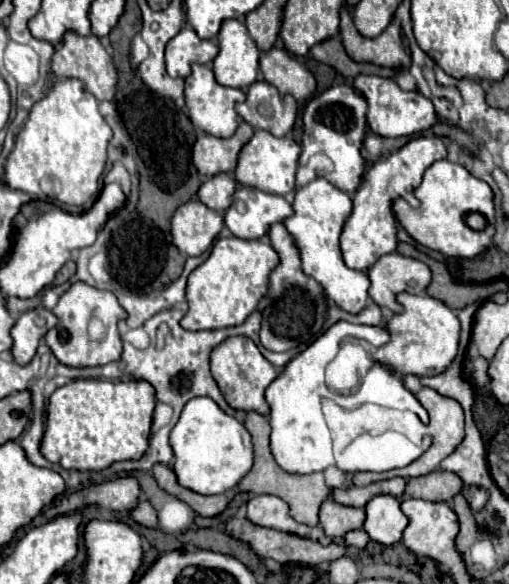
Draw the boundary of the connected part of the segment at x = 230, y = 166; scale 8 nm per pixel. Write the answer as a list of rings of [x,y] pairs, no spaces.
[[[245,121],[239,123],[235,135],[229,139],[219,139],[207,133],[199,133],[193,145],[193,165],[205,177],[213,177],[215,173],[235,171],[237,155],[251,135],[253,135],[253,127]]]

